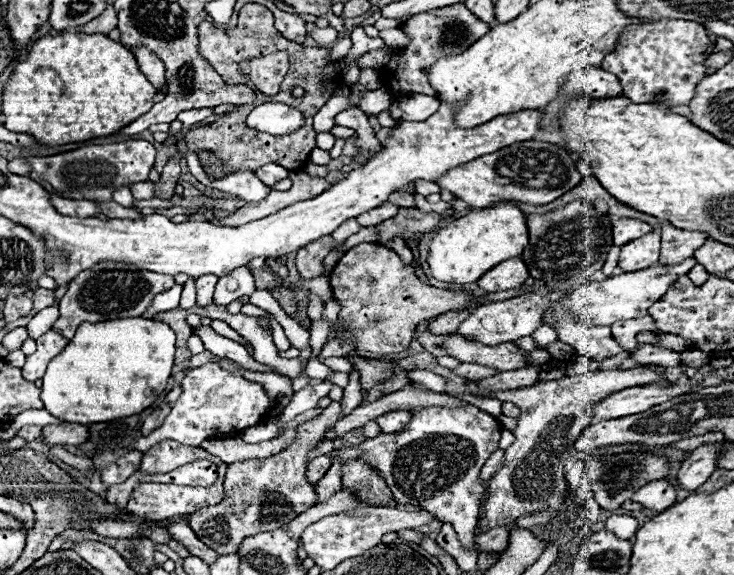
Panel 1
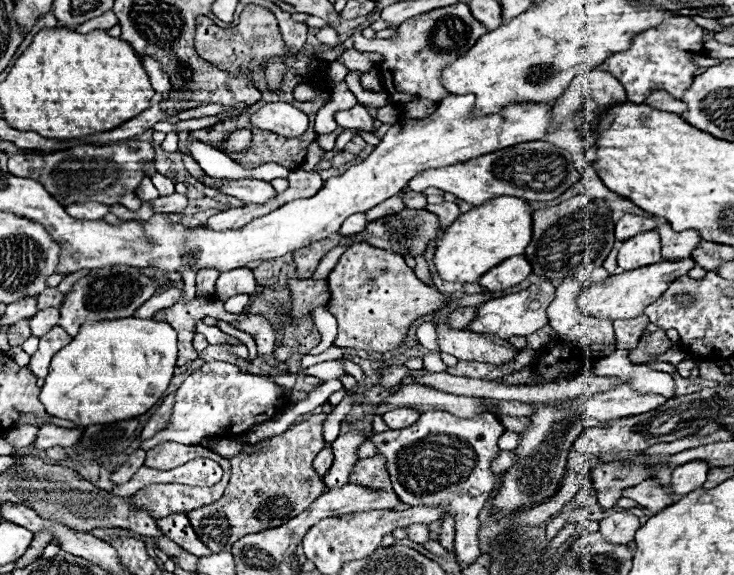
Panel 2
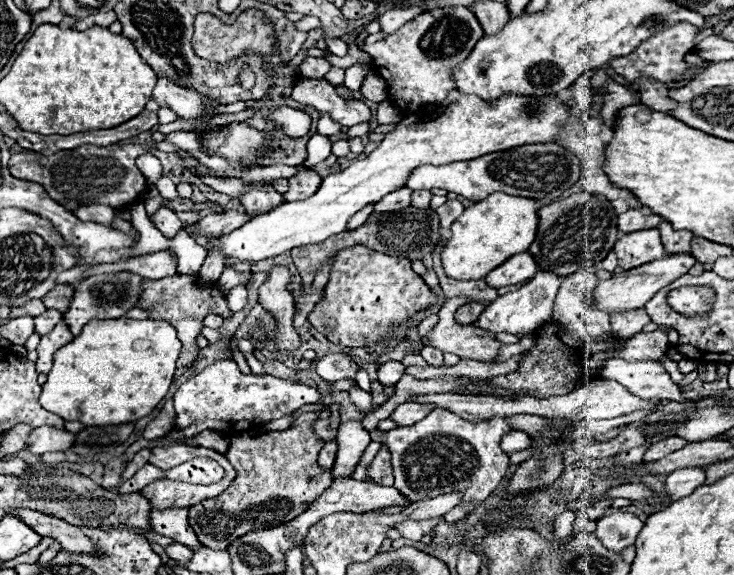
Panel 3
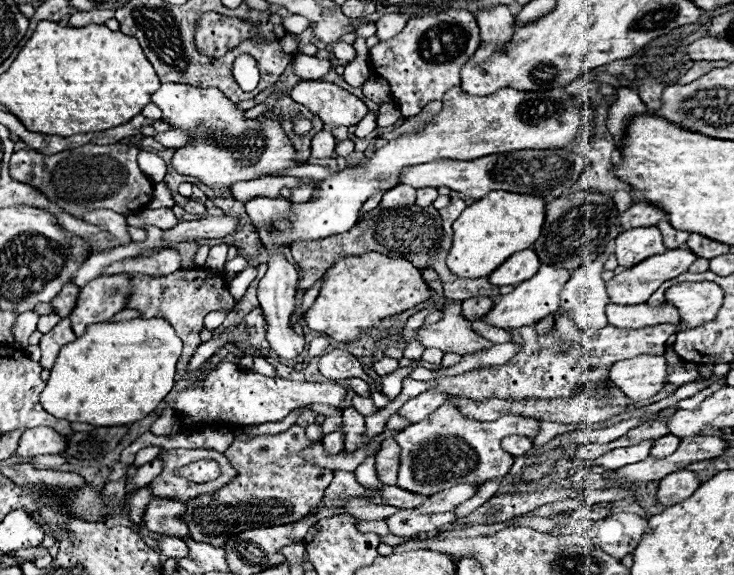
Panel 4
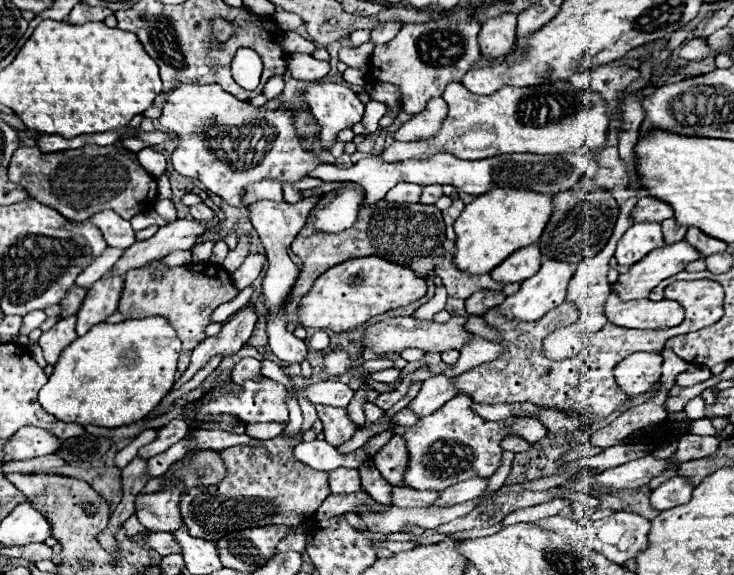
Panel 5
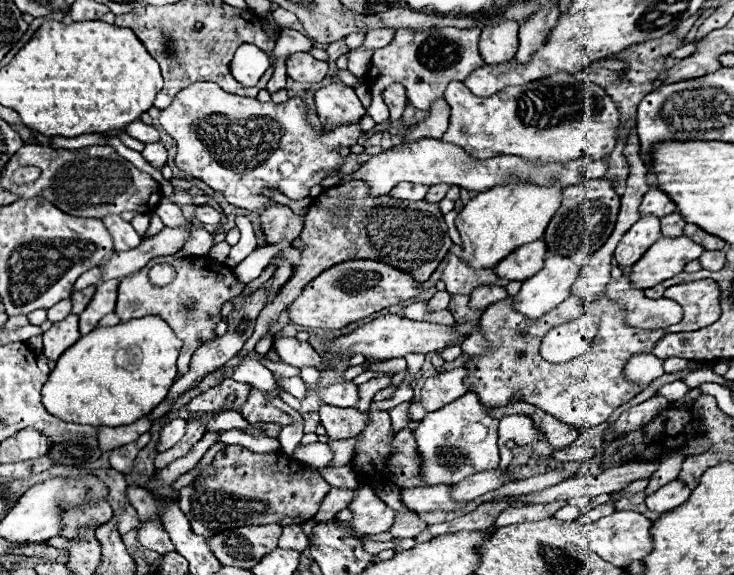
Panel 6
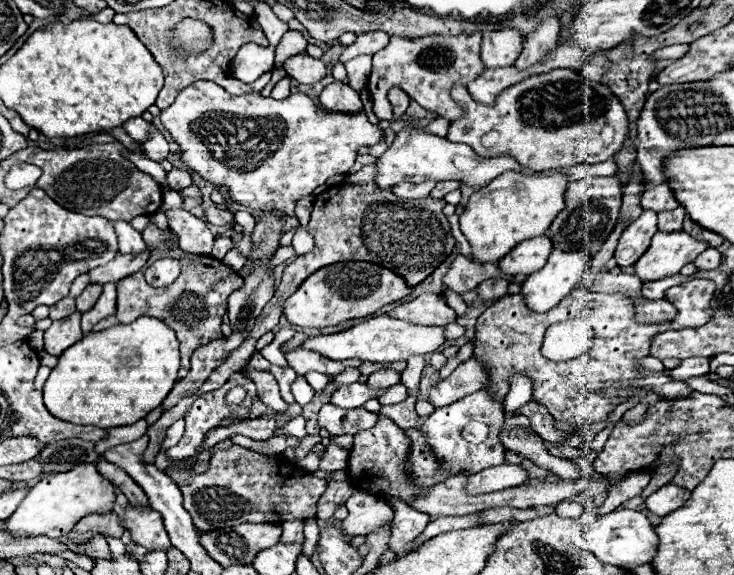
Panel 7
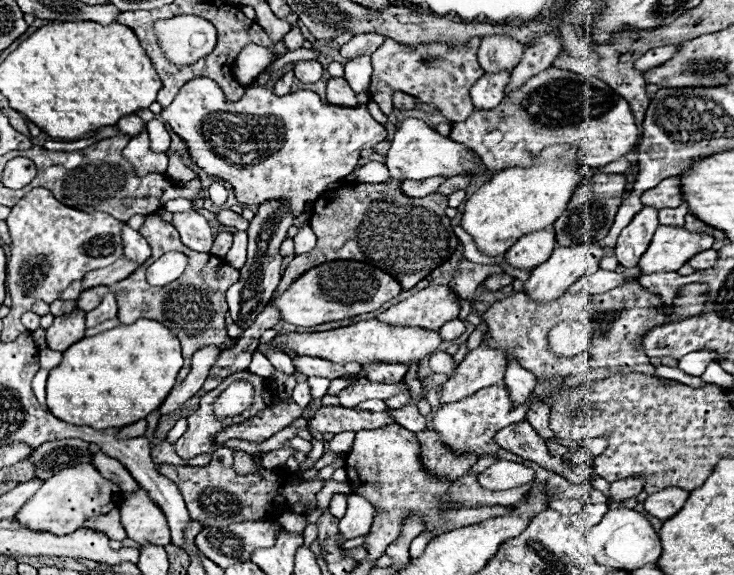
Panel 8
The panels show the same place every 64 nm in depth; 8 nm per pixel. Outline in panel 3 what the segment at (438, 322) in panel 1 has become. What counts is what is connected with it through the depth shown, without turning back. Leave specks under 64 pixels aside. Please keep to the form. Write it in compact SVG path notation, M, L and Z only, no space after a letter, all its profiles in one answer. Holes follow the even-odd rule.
M468 302L468 304L464 304L462 308L458 308L456 320L458 320L460 324L474 324L474 320L482 314L484 308L486 308L486 304L482 304L482 302Z

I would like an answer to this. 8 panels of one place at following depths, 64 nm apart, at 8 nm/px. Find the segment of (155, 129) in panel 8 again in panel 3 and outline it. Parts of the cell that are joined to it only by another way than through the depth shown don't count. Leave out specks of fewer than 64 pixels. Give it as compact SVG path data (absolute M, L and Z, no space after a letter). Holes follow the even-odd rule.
M144 154L138 158L138 168L142 170L142 174L148 178L148 182L156 184L162 178L162 164L156 156L152 154Z

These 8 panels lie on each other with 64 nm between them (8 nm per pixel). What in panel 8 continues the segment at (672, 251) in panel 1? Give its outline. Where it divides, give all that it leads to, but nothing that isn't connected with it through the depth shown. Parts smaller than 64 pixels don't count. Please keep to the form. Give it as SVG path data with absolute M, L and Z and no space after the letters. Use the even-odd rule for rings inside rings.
M682 202L678 208L660 208L658 218L660 224L668 224L668 226L682 226L684 224L684 216L688 214L688 204Z

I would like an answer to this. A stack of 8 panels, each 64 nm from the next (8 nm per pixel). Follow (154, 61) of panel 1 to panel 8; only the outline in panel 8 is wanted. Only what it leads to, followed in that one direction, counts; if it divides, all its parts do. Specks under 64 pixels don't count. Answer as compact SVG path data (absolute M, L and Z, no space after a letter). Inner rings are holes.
M303 47L284 54L262 72L270 76L266 84L248 86L238 102L226 102L214 80L192 78L160 116L188 144L192 160L206 174L232 184L238 202L258 206L266 200L282 198L300 216L306 202L314 202L328 186L354 172L364 148L386 140L386 128L368 114L366 106L334 106L322 102L312 90L298 90L286 96L274 94L274 72L280 72L288 62L312 60L320 54L317 49Z

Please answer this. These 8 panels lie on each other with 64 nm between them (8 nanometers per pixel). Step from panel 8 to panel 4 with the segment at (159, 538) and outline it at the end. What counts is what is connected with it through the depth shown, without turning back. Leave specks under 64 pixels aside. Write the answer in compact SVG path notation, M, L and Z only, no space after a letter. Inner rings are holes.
M162 536L158 540L158 548L164 556L172 556L172 558L184 558L188 554L188 548L184 542L180 542L174 536Z

